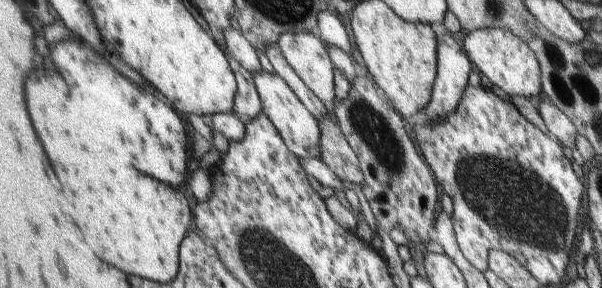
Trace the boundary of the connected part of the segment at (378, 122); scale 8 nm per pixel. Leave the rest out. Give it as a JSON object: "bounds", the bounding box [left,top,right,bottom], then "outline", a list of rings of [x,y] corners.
{"bounds":[334,72,440,243],"outline":[[[361,72],[351,84],[348,95],[335,101],[334,114],[360,160],[365,175],[361,191],[380,227],[386,231],[402,229],[414,243],[430,243],[438,211],[436,207],[440,203],[436,179],[406,129],[407,120],[400,117],[395,105],[376,85],[374,79],[372,81]]]}

